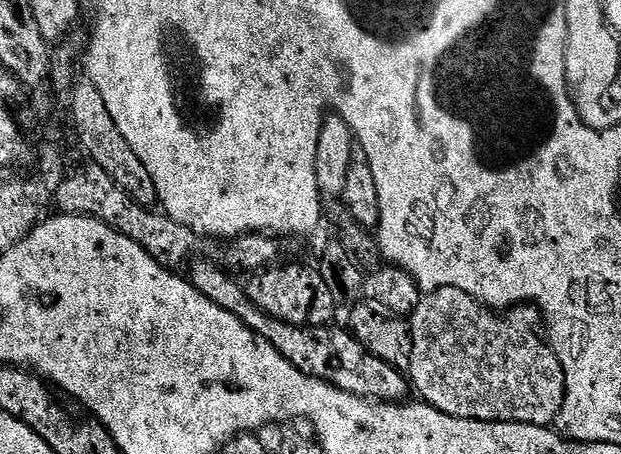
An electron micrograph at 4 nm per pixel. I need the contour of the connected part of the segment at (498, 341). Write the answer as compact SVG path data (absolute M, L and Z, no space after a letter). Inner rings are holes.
M437 288L422 295L408 321L412 334L411 360L407 371L410 385L422 401L456 418L550 427L560 415L565 398L561 363L543 342L541 344L503 318L457 288Z

